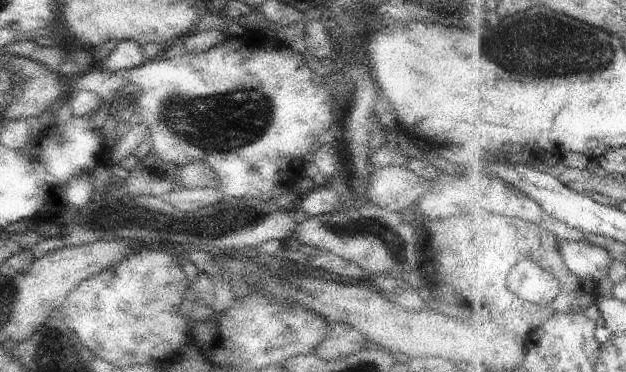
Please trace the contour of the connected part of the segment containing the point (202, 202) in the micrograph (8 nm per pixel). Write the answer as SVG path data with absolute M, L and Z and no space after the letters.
M179 186L173 189L165 199L181 212L193 212L202 208L209 208L209 206L215 206L215 204L223 202L224 197L224 191L221 188L188 189L184 186Z

